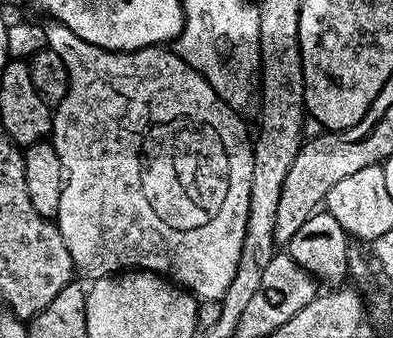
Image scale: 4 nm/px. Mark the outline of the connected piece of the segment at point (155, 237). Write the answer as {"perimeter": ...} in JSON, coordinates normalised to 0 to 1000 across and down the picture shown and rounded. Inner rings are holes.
{"perimeter":[[[130,59],[122,68],[109,77],[117,145],[145,154],[145,166],[155,166],[155,178],[165,178],[165,201],[176,225],[176,260],[165,272],[165,296],[155,296],[155,308],[137,317],[135,325],[125,408],[155,473],[155,497],[160,500],[160,565],[155,568],[155,615],[150,618],[145,666],[165,710],[165,734],[176,734],[176,757],[186,763],[193,814],[204,825],[239,828],[244,822],[275,822],[280,811],[300,811],[326,799],[379,799],[443,834],[445,843],[466,849],[468,858],[483,858],[499,885],[565,885],[573,852],[583,852],[593,817],[603,817],[603,769],[613,769],[613,722],[623,722],[623,663],[634,651],[634,556],[644,533],[644,462],[639,459],[644,420],[634,396],[628,408],[628,385],[618,376],[616,355],[608,352],[611,340],[590,325],[575,302],[565,302],[552,284],[552,272],[542,272],[537,251],[489,195],[471,189],[471,178],[461,178],[453,160],[433,145],[270,148],[206,118],[183,89],[165,83],[160,65]],[[399,361],[420,373],[415,385],[435,385],[435,396],[420,408],[445,414],[445,420],[425,420],[425,432],[430,432],[425,450],[435,467],[445,467],[445,456],[466,450],[466,438],[471,438],[466,408],[481,408],[471,396],[496,391],[496,420],[491,420],[491,467],[496,473],[481,479],[491,491],[486,497],[491,521],[501,521],[501,544],[491,550],[496,592],[486,592],[486,580],[476,592],[466,574],[425,574],[420,556],[410,556],[410,503],[425,497],[430,473],[384,473],[379,485],[369,485],[374,456],[379,462],[384,456],[405,456],[405,462],[415,456],[415,450],[359,450],[359,420],[364,420],[359,408],[369,408],[374,391],[384,396],[384,385],[394,385],[394,414],[405,408],[399,402],[399,385],[405,385]]]}

